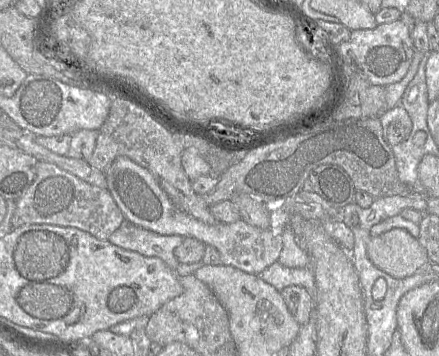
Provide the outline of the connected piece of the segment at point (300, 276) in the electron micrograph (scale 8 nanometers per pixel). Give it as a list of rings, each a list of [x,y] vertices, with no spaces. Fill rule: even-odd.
[[[274,262],[258,276],[266,283],[272,285],[279,292],[291,285],[298,285],[306,289],[312,299],[312,308],[317,309],[317,289],[314,282],[314,274],[310,266],[303,268],[288,268]]]

